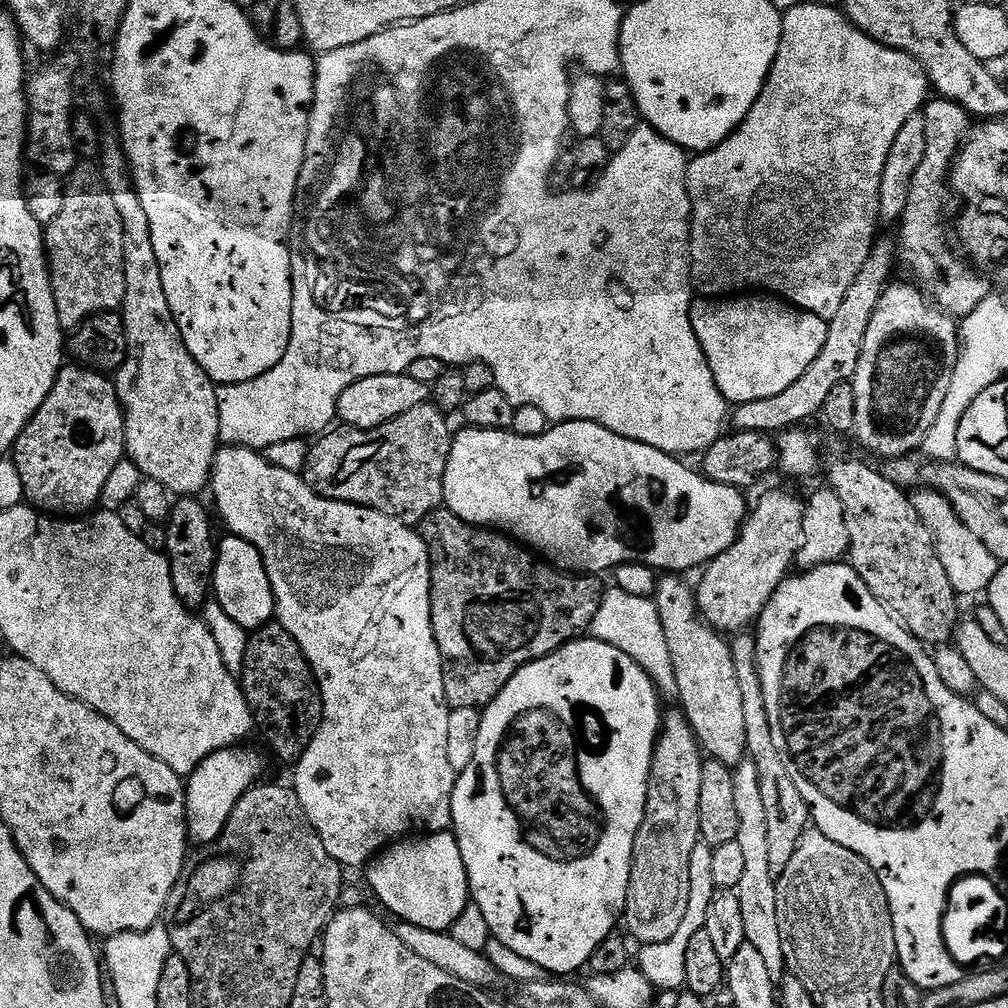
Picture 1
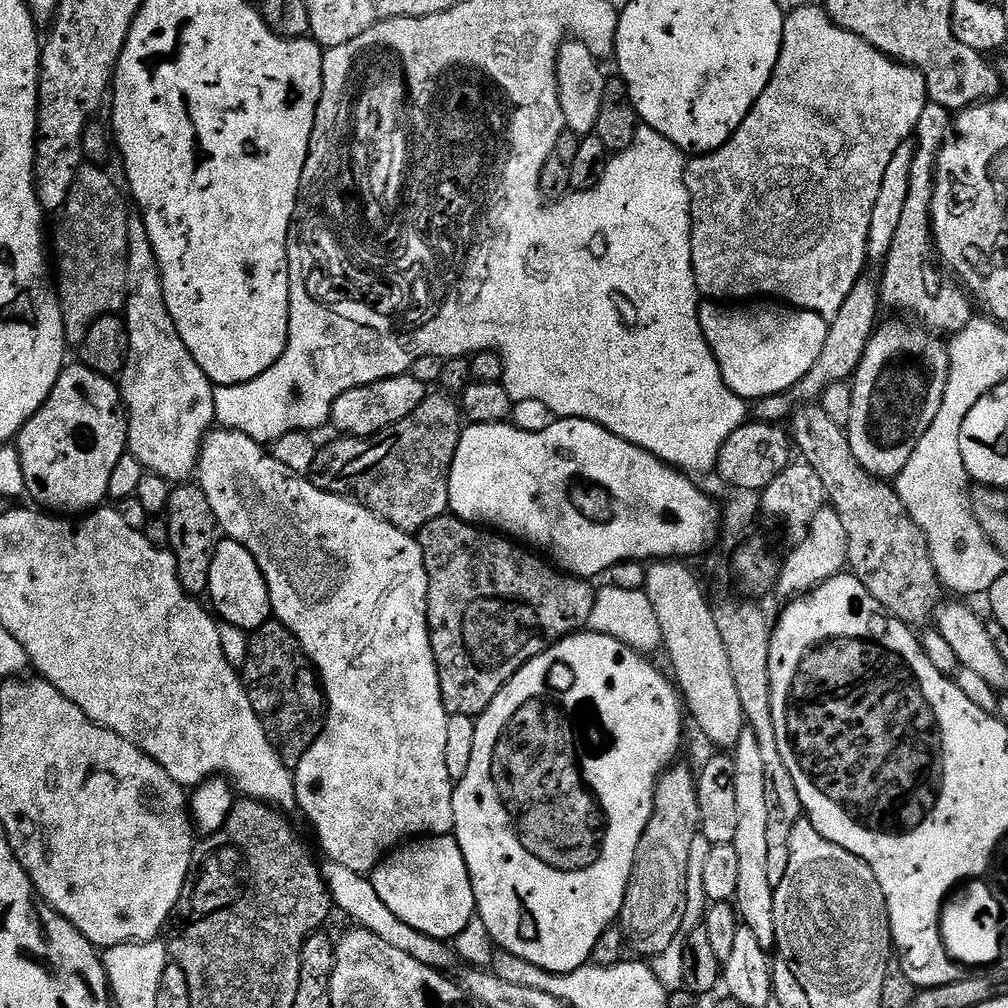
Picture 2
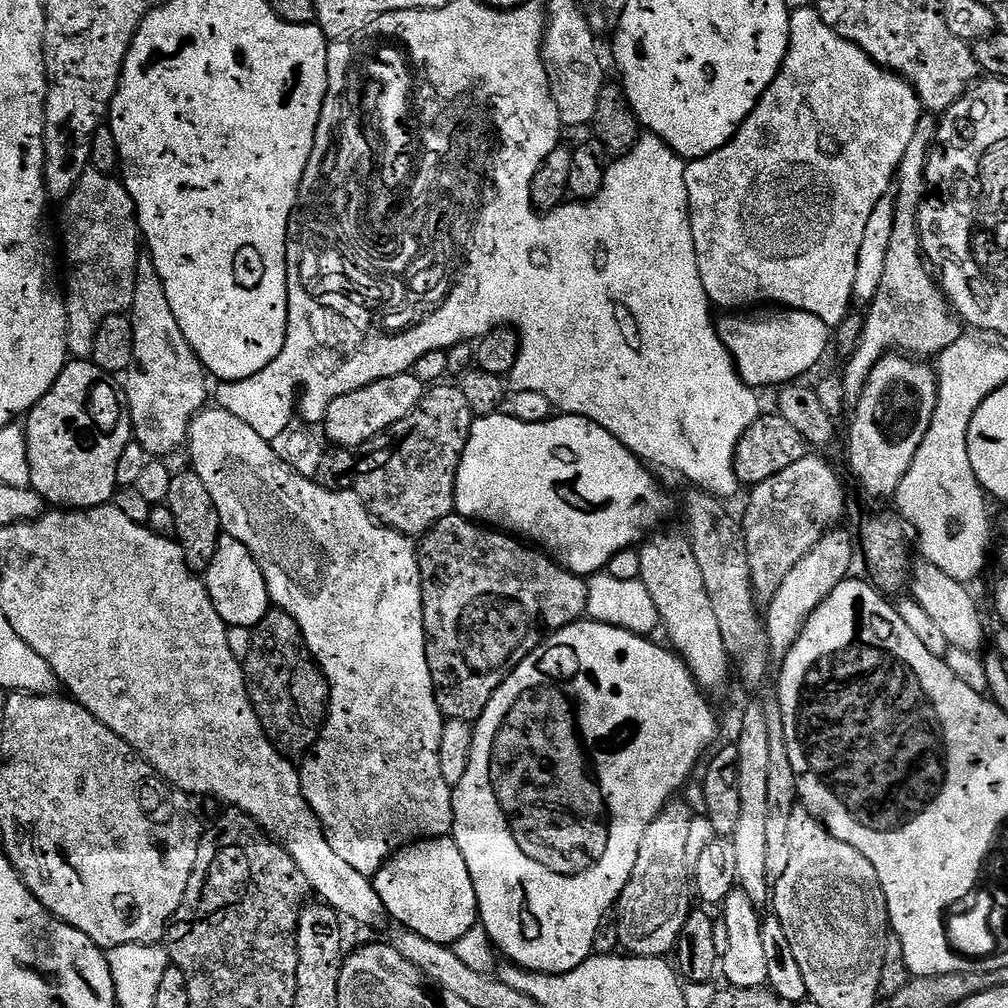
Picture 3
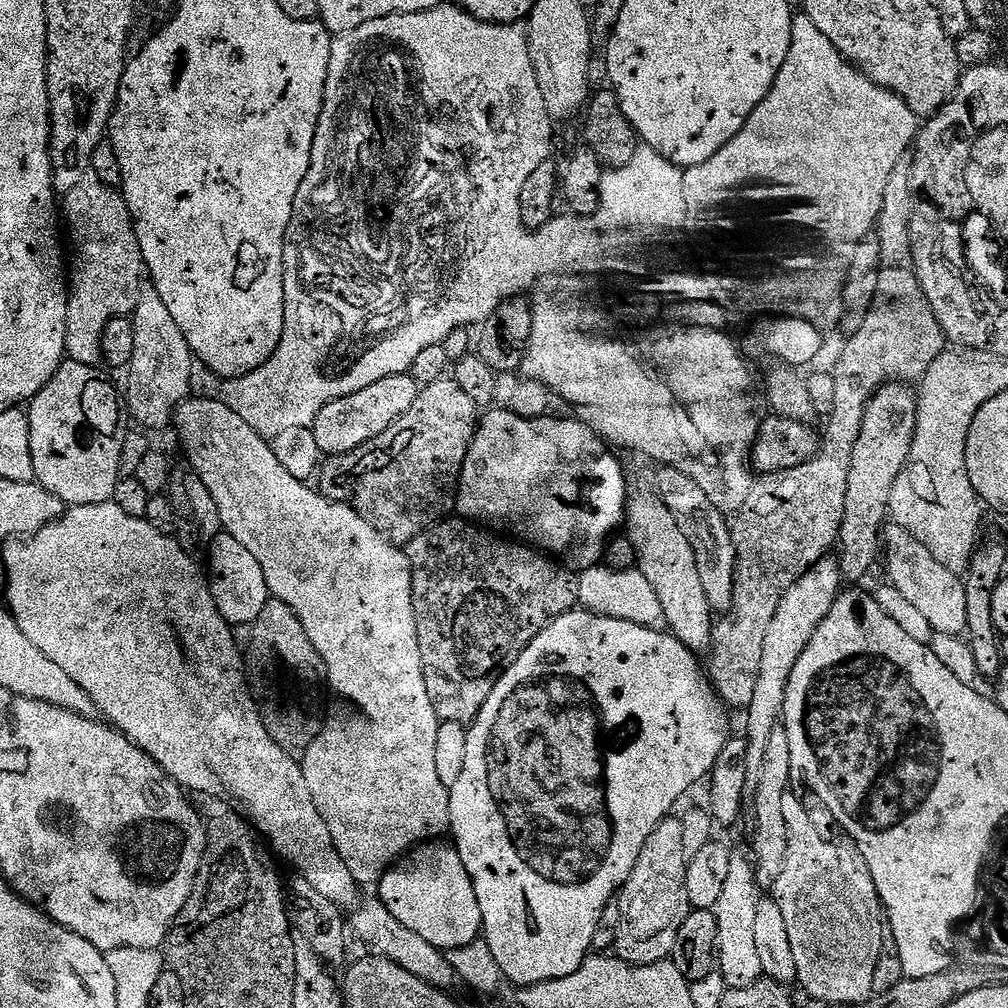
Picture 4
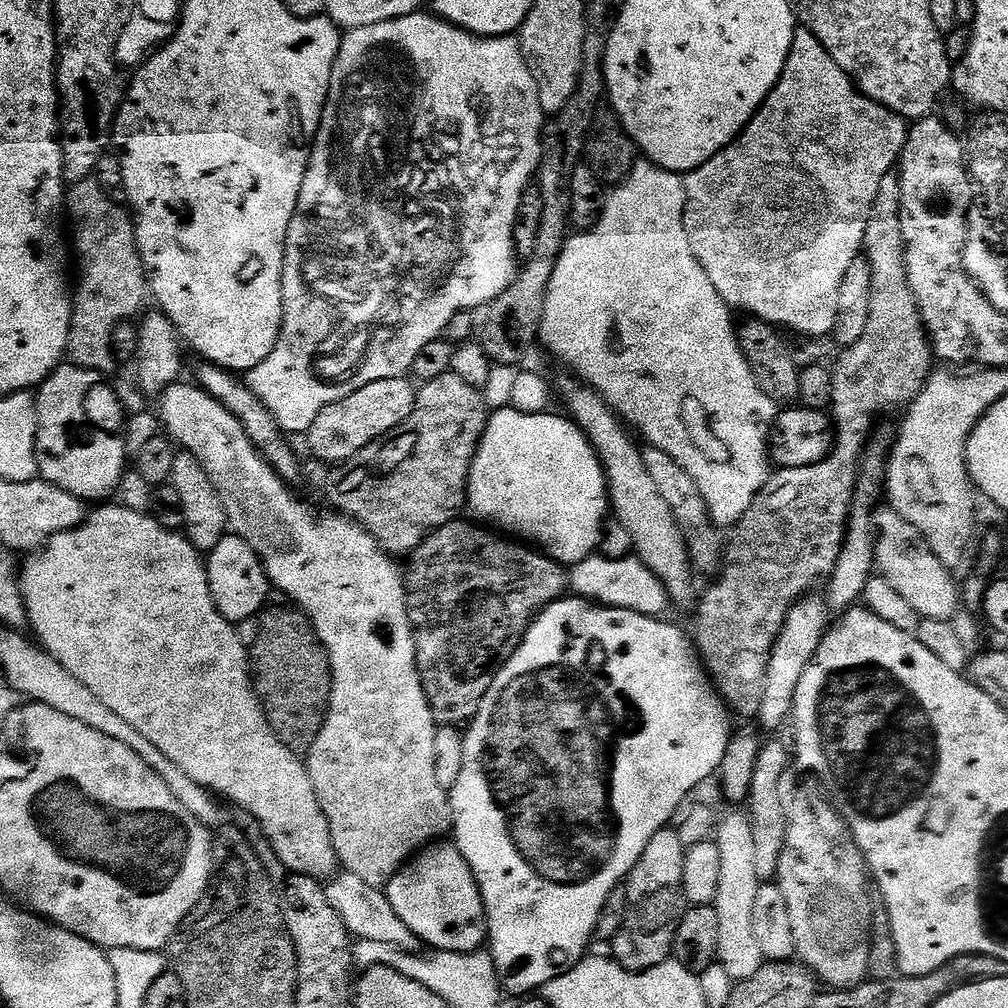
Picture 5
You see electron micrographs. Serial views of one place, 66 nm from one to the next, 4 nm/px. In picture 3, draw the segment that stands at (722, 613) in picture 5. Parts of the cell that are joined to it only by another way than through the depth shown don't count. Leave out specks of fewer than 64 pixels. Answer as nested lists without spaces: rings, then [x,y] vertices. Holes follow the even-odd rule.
[[[921,115],[914,138],[910,138],[910,146],[906,146],[906,154],[902,154],[902,162],[896,170],[894,235],[890,237],[890,250],[886,253],[882,286],[878,286],[878,294],[867,305],[868,316],[863,317],[860,342],[847,357],[848,365],[842,371],[849,402],[855,402],[860,397],[864,384],[870,378],[870,370],[893,350],[912,358],[935,358],[962,338],[961,321],[944,295],[937,277],[930,271],[920,246],[919,210],[925,198],[925,168],[928,149],[936,137],[936,125],[937,121],[931,115]],[[805,454],[798,462],[794,462],[794,466],[786,466],[786,470],[782,470],[782,474],[778,474],[774,478],[770,478],[766,482],[755,485],[751,489],[752,497],[748,500],[748,509],[744,512],[744,528],[742,524],[742,539],[744,549],[748,551],[748,565],[750,566],[750,574],[752,575],[752,586],[755,595],[760,598],[770,598],[778,590],[778,586],[782,586],[782,578],[786,578],[786,574],[790,570],[794,570],[794,566],[798,566],[798,562],[802,562],[802,558],[806,558],[806,554],[814,548],[820,541],[824,533],[833,527],[832,524],[844,512],[844,484],[840,481],[840,476],[823,460],[820,454]]]

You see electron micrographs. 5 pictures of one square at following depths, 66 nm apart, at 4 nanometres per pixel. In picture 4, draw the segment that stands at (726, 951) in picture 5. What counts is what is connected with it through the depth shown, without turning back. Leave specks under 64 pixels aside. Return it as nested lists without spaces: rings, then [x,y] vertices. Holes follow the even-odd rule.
[[[739,850],[733,851],[730,858],[730,875],[726,878],[722,895],[715,906],[718,922],[718,971],[725,979],[728,988],[741,988],[758,982],[763,976],[762,962],[758,959],[758,945],[754,939],[754,925],[758,910],[758,889],[756,869]]]

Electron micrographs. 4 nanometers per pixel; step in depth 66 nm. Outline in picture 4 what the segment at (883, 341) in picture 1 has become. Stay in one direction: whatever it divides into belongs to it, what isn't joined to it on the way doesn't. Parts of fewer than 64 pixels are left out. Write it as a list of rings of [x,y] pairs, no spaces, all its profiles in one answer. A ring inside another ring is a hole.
[[[889,382],[874,394],[874,398],[866,406],[866,414],[862,418],[862,430],[858,434],[858,443],[854,445],[854,458],[850,470],[850,482],[846,490],[846,510],[840,527],[838,541],[840,572],[845,581],[864,580],[868,571],[882,556],[882,529],[890,516],[892,491],[894,482],[898,482],[898,474],[910,463],[908,455],[914,442],[916,423],[918,422],[918,392],[911,383]]]

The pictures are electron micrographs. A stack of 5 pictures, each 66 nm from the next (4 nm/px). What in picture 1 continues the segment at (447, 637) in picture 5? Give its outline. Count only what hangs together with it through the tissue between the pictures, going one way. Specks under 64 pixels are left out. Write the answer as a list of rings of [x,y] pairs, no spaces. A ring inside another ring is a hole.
[[[441,506],[432,515],[421,520],[418,531],[424,537],[428,547],[428,556],[432,560],[432,625],[434,626],[434,638],[438,642],[440,657],[444,663],[444,693],[448,699],[449,709],[453,708],[478,708],[483,709],[494,699],[500,691],[518,674],[522,666],[530,662],[540,660],[544,656],[549,656],[556,652],[564,644],[569,644],[572,640],[579,640],[591,629],[594,622],[594,614],[598,614],[598,606],[602,606],[605,585],[600,585],[595,575],[573,574],[563,571],[547,562],[539,555],[533,554],[527,547],[521,546],[517,541],[495,531],[481,530],[473,525],[467,524],[464,520],[459,520],[447,507]]]

